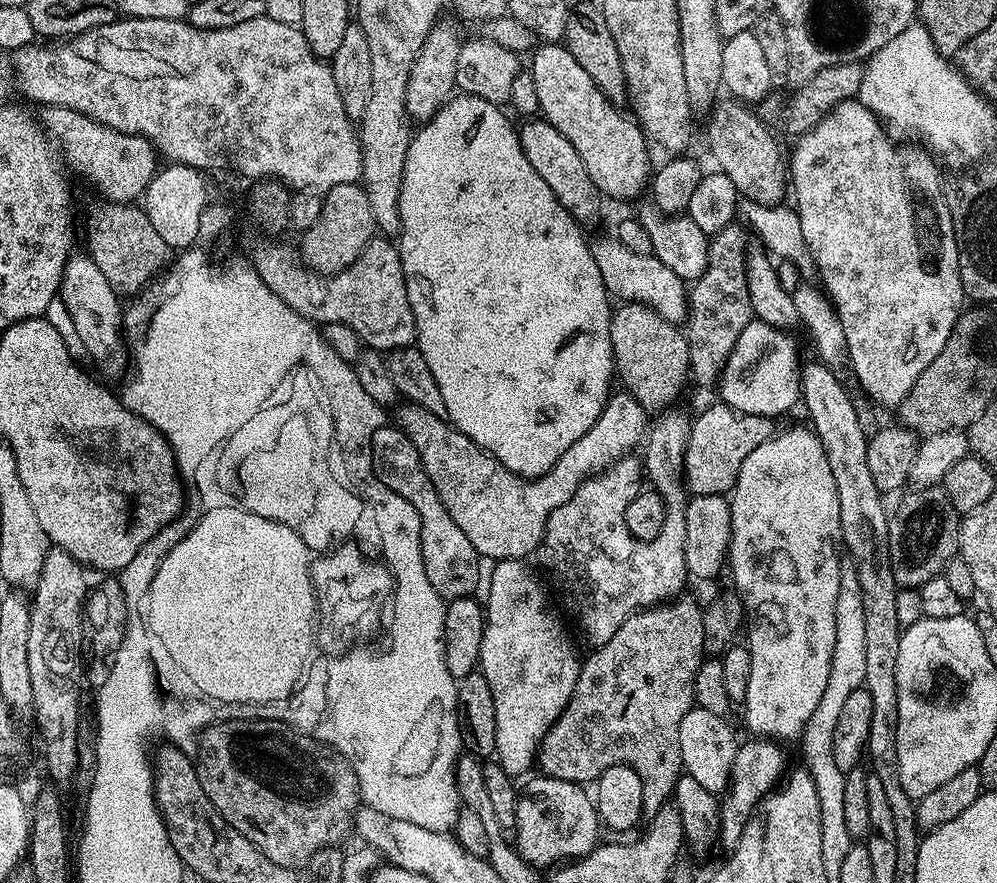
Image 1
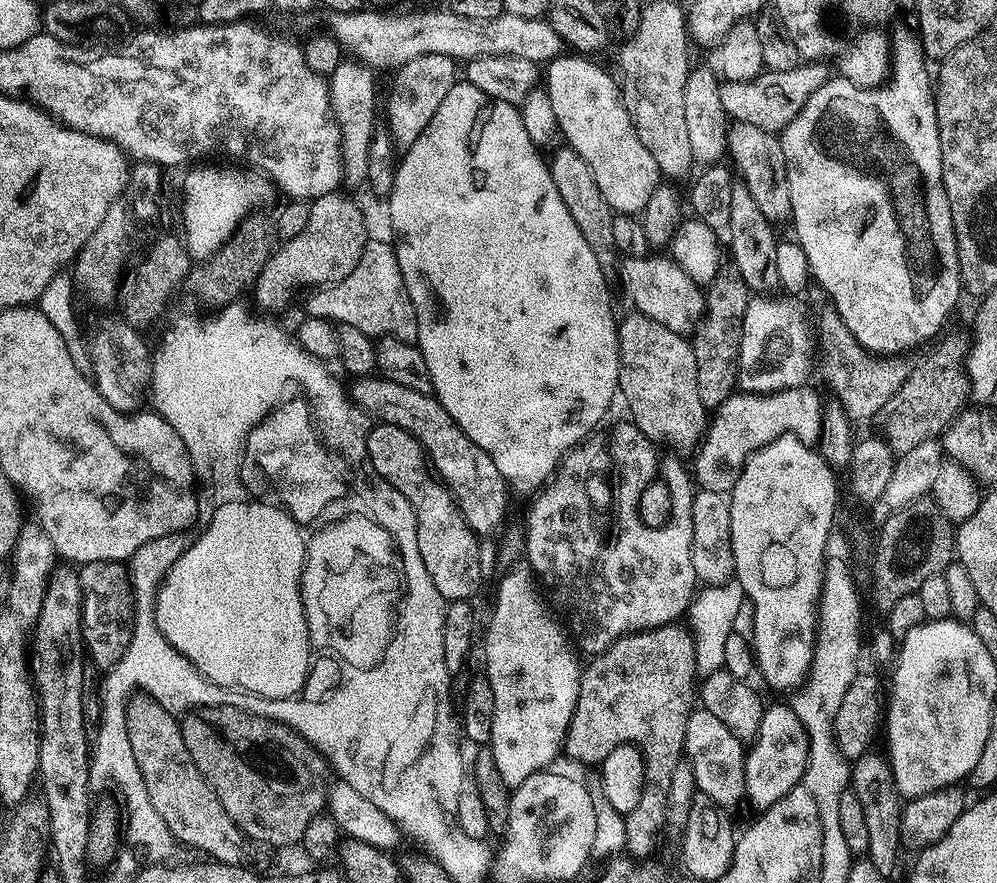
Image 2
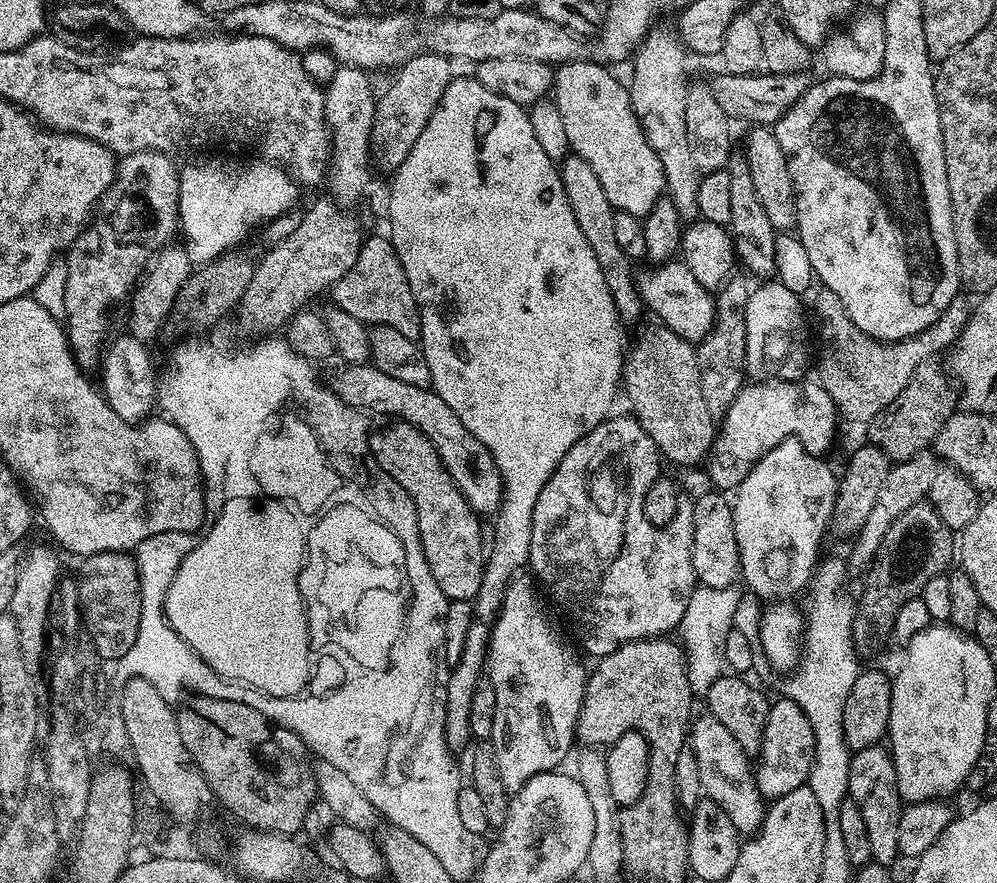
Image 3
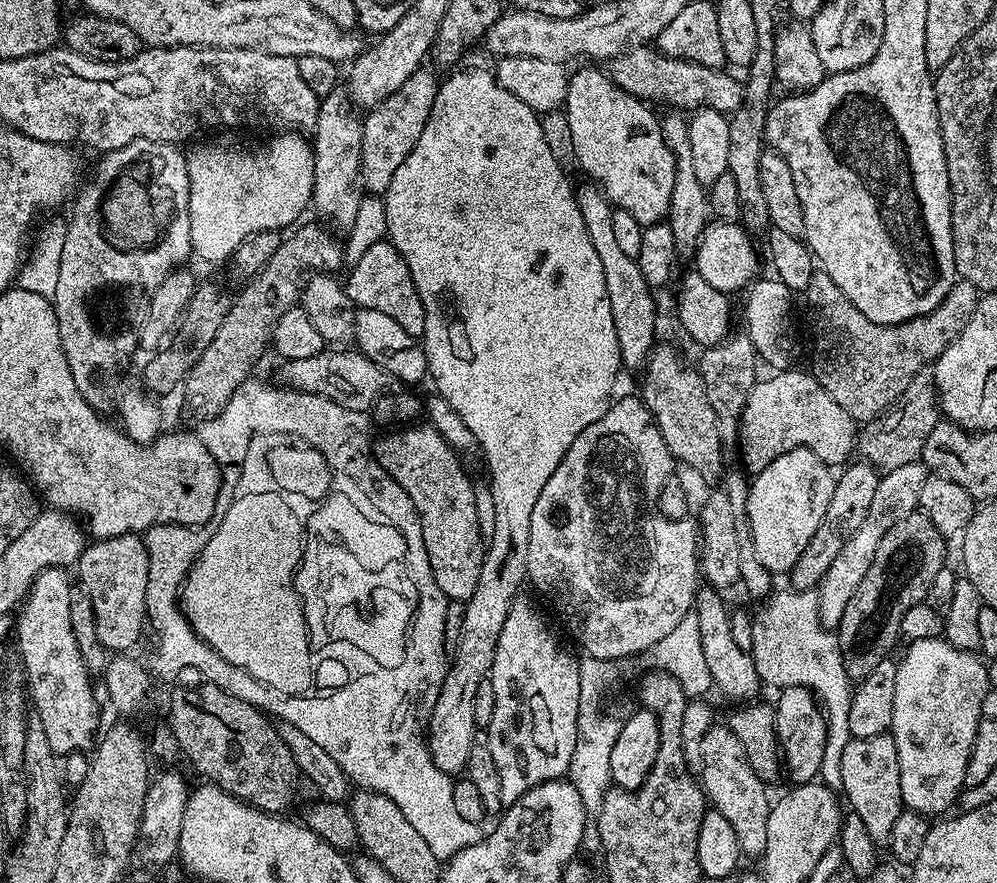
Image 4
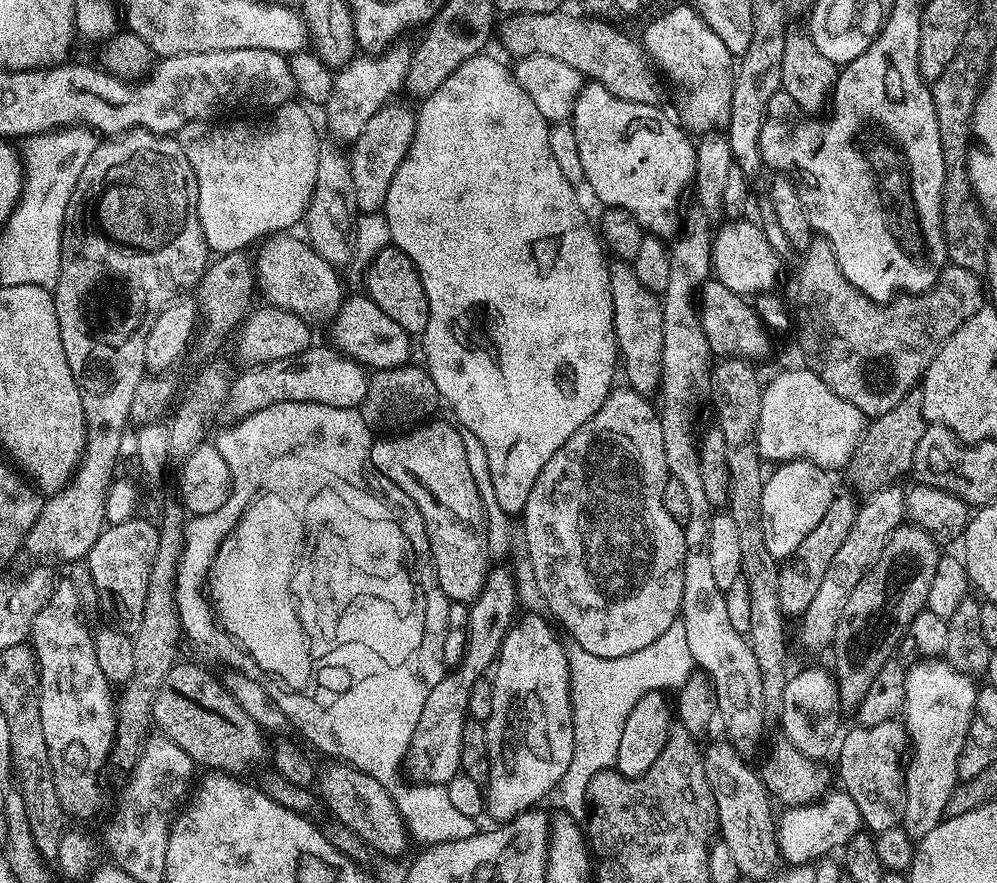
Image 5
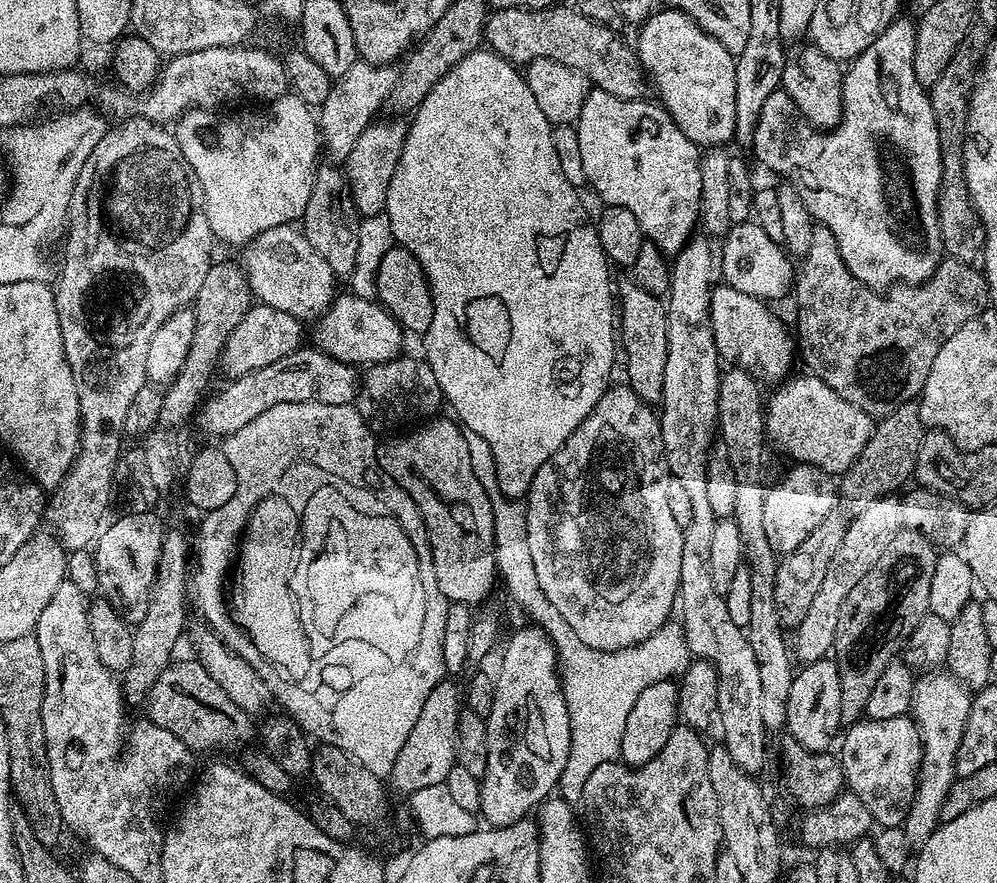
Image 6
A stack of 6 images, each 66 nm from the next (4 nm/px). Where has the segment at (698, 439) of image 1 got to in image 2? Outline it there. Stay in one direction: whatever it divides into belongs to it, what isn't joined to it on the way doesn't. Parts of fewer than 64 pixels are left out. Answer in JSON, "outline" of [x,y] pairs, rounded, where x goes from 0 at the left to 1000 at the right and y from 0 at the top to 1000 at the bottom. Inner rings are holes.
{"outline":[[[814,437],[805,439],[790,439],[787,444],[775,446],[736,446],[728,451],[714,468],[705,498],[697,508],[698,530],[696,528],[696,544],[702,553],[708,555],[720,555],[733,558],[734,552],[740,546],[740,541],[746,531],[746,524],[754,518],[764,505],[776,501],[781,494],[795,493],[806,503],[817,504],[822,496],[824,482],[824,456],[822,448],[814,441]]]}

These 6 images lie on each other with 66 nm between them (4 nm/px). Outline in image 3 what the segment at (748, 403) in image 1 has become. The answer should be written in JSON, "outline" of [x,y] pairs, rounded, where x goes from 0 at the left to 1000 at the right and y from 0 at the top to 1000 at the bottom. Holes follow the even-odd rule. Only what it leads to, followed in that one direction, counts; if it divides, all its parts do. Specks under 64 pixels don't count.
{"outline":[[[762,319],[759,326],[755,325],[750,332],[748,342],[748,405],[746,407],[746,419],[749,429],[754,433],[775,433],[777,430],[802,430],[805,427],[806,416],[811,416],[812,403],[810,408],[810,371],[806,368],[806,349],[802,345],[803,336],[794,332],[788,324],[781,319]]]}

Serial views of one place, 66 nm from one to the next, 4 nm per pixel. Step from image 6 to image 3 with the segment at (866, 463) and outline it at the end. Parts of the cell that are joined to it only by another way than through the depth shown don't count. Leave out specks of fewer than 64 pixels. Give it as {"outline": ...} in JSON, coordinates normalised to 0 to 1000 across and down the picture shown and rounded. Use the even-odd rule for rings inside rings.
{"outline":[[[938,407],[930,408],[909,433],[909,442],[889,460],[884,471],[870,481],[870,497],[890,514],[892,522],[911,521],[917,514],[928,511],[938,499],[941,487],[961,462],[961,439],[952,422]]]}

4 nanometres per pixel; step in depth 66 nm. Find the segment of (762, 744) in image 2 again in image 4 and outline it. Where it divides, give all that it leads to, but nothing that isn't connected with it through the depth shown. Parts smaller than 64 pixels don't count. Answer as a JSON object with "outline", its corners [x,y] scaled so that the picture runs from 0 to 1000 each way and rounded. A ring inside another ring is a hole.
{"outline":[[[788,779],[781,785],[782,794],[777,794],[778,841],[784,853],[784,870],[794,882],[795,889],[809,888],[822,878],[824,854],[828,854],[830,819],[821,793],[808,779]]]}

